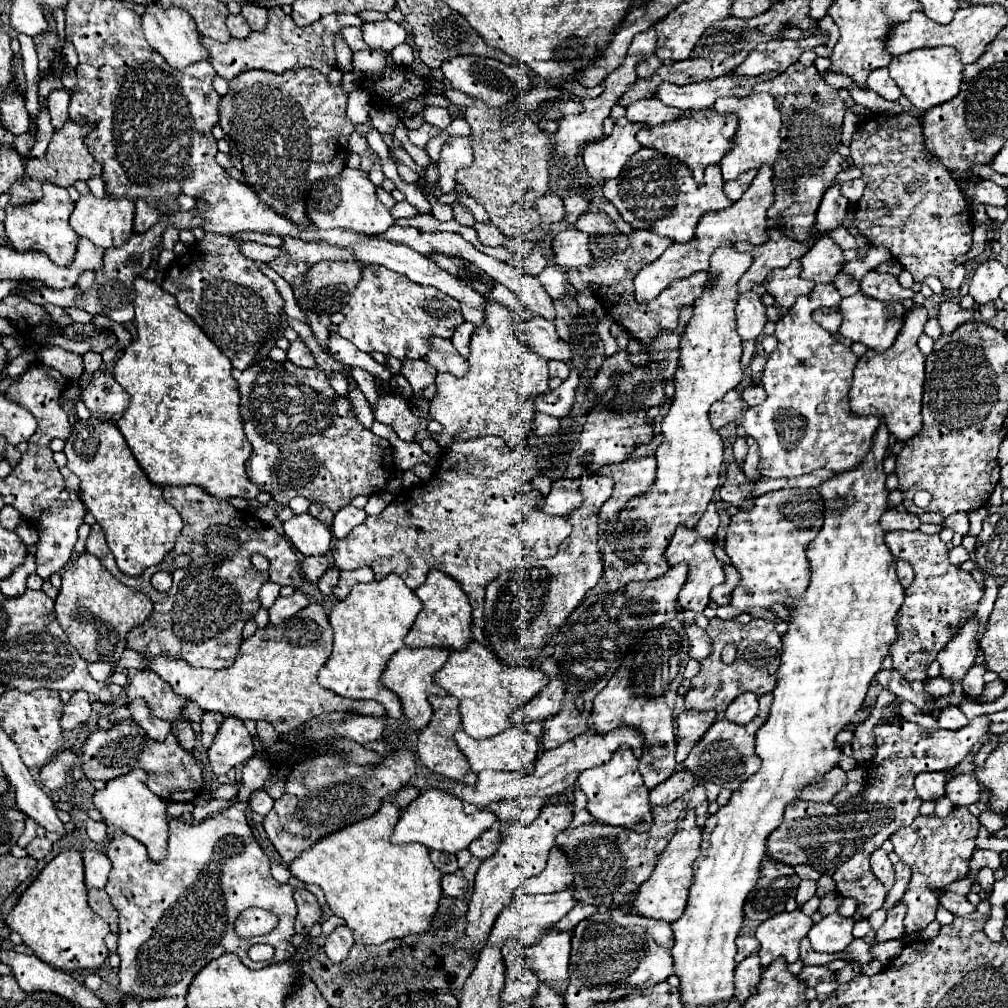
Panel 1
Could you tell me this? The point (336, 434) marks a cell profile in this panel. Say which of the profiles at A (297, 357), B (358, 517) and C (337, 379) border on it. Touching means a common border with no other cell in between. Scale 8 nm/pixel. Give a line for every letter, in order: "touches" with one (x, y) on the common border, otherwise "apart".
A: touches (300, 365)
B: touches (341, 508)
C: touches (334, 389)

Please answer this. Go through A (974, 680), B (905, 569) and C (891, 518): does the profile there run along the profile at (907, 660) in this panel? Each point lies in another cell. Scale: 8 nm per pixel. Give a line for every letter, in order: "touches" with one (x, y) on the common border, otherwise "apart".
A: apart
B: touches (911, 567)
C: touches (902, 529)

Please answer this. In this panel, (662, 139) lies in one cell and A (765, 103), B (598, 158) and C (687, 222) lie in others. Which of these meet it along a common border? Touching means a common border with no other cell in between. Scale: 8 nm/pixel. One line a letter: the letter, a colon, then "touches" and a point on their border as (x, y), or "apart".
A: touches (734, 133)
B: touches (636, 135)
C: touches (681, 162)

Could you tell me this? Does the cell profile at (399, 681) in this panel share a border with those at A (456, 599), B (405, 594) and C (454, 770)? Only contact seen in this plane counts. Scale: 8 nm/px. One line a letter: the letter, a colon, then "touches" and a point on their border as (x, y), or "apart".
A: touches (427, 647)
B: touches (388, 687)
C: touches (432, 708)

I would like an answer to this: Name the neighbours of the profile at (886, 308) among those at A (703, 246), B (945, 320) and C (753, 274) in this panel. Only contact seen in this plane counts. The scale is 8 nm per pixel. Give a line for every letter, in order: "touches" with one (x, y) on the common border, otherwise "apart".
A: apart
B: apart
C: apart

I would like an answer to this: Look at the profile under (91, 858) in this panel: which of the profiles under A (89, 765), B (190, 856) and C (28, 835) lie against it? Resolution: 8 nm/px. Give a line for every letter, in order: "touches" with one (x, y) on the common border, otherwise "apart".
A: apart
B: touches (110, 866)
C: apart

